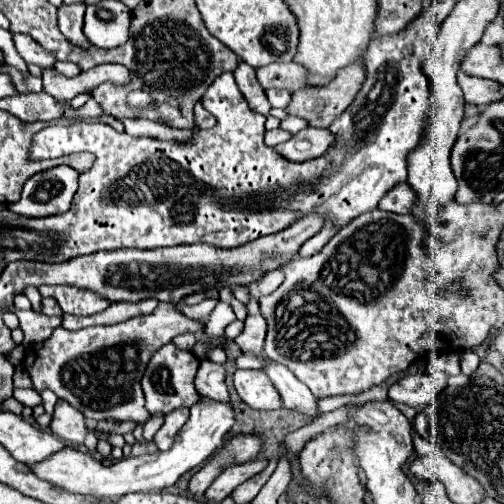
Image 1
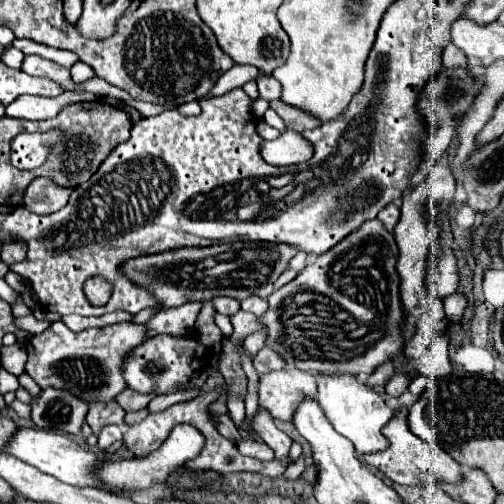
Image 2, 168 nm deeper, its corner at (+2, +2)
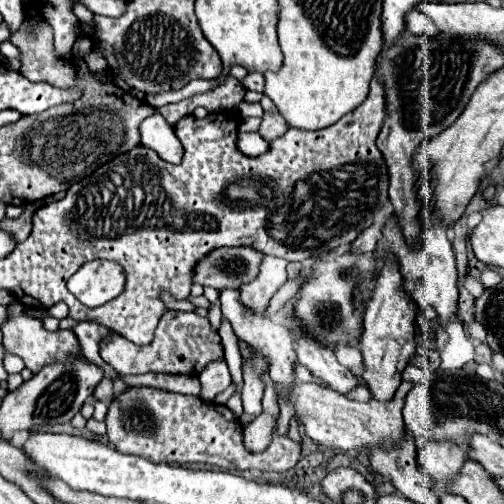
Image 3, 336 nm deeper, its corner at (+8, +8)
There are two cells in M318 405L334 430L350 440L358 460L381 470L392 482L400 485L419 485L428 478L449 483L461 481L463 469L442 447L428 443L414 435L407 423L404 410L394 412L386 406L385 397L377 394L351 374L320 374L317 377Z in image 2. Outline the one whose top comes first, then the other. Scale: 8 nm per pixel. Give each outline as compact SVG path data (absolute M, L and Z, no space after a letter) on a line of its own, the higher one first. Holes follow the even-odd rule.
M320 374L317 383L318 405L322 407L334 430L352 442L357 454L380 452L389 447L383 429L395 412L386 406L383 395L377 394L373 387L351 374Z
M400 409L395 412L393 418L386 423L383 435L385 435L386 441L389 441L389 447L380 452L357 454L357 457L363 464L381 470L392 482L416 486L428 478L438 478L449 483L461 481L463 469L460 464L455 462L454 458L451 458L445 450L442 450L442 447L425 442L419 436L414 435L410 431L404 410Z

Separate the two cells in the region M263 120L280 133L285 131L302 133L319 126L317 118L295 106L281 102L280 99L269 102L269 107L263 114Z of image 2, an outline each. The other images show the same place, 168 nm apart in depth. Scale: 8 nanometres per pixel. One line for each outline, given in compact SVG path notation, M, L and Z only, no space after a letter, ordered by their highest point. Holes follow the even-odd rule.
M280 99L269 102L269 107L275 110L276 114L284 121L285 131L293 131L296 133L305 132L305 130L313 130L319 126L319 121L314 116L299 110L295 106L290 106L281 102Z
M268 107L268 109L265 110L263 120L265 120L266 124L269 124L269 126L272 126L272 128L278 130L280 133L285 132L284 121L282 121L282 118L280 118L272 108Z

